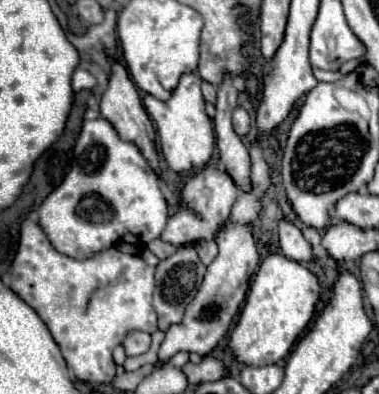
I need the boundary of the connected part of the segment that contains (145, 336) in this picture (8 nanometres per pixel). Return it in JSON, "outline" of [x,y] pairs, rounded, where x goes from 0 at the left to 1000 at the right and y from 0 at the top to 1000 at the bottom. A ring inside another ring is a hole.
{"outline":[[[351,840],[351,845],[330,860],[330,871],[325,871],[335,906],[377,901],[377,896],[393,886],[393,876],[398,876],[398,850],[393,850],[393,845],[377,845],[377,840]]]}

